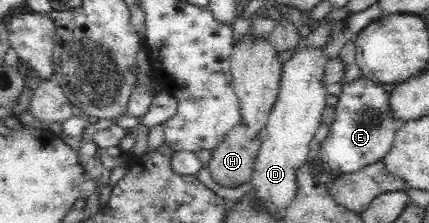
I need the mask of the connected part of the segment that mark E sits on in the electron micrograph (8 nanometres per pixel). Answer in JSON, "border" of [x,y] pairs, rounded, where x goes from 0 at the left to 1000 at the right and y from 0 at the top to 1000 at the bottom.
{"border":[[[846,327],[832,359],[797,381],[788,471],[767,592],[744,659],[744,704],[781,785],[811,785],[839,767],[858,735],[890,722],[904,695],[932,547],[914,502],[909,417],[883,372],[862,359]]]}

